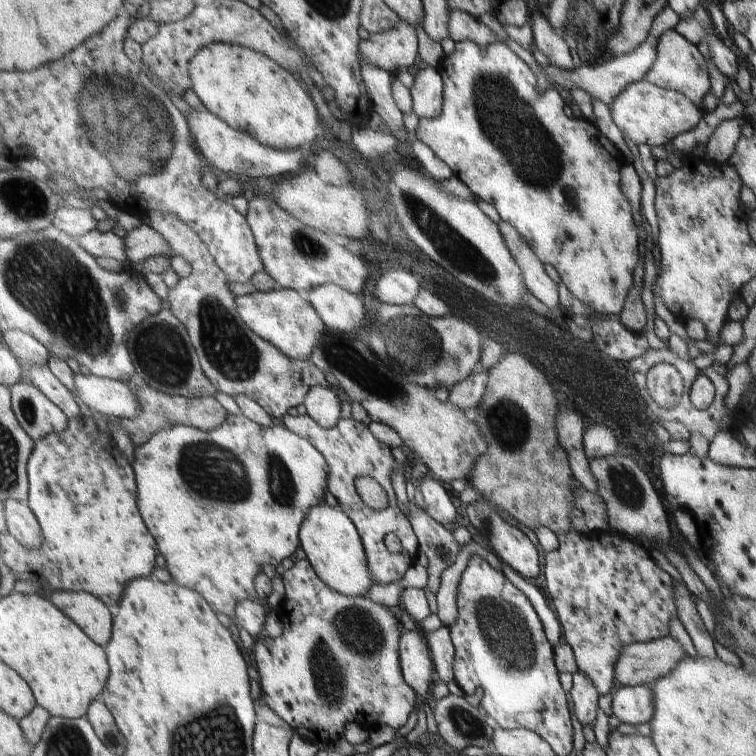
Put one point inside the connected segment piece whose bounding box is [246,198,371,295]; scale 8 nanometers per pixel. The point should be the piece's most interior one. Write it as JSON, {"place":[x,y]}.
{"place":[298,256]}

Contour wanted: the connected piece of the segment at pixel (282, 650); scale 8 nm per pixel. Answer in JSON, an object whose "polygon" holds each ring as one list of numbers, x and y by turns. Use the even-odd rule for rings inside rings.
{"polygon":[[307,559,295,560,293,566,282,572,282,579,286,586,285,605,278,611,279,617,284,625,284,633,277,638,264,635,255,640,252,649,254,660,259,676,261,696,273,712,284,720,296,734,310,740,319,749,329,749,339,738,345,734,345,724,355,722,365,728,369,733,382,726,390,726,395,730,403,728,411,716,411,712,420,706,420,697,417,691,405,680,402,664,400,661,400,640,403,635,403,627,399,622,399,615,393,614,388,606,373,602,365,597,350,597,333,590,328,584,321,580,320,575,313,568,312,562]]}

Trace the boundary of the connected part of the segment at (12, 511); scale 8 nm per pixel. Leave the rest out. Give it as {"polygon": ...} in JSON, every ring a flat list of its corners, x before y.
{"polygon":[[7,499,4,501,4,507,9,534,28,549,42,549,46,538,29,502]]}

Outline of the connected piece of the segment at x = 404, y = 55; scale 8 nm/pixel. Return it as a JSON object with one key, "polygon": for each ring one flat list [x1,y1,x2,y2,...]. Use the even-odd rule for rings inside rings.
{"polygon":[[402,20,395,30,375,33,361,39,358,59,362,70,366,63,387,72,413,66,419,56,417,28]]}

